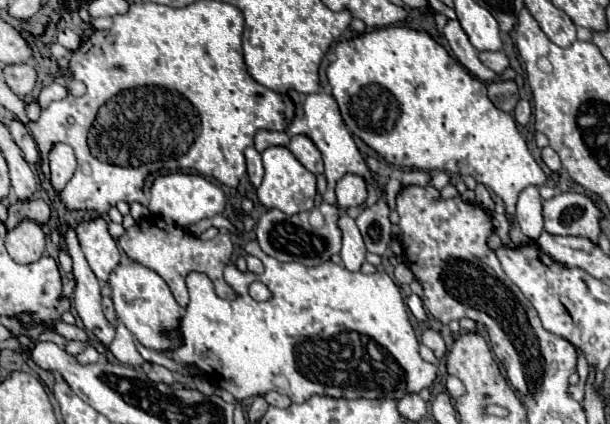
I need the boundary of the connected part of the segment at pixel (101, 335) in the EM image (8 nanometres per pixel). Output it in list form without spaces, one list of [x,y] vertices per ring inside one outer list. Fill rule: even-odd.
[[[67,226],[67,230],[65,230],[65,250],[73,260],[73,276],[77,282],[75,294],[73,294],[75,308],[79,312],[85,328],[89,332],[93,332],[99,342],[109,346],[115,338],[115,328],[103,316],[101,288],[99,288],[99,282],[93,276],[83,252],[81,252],[81,246],[79,246],[79,240],[77,240],[73,226]]]

